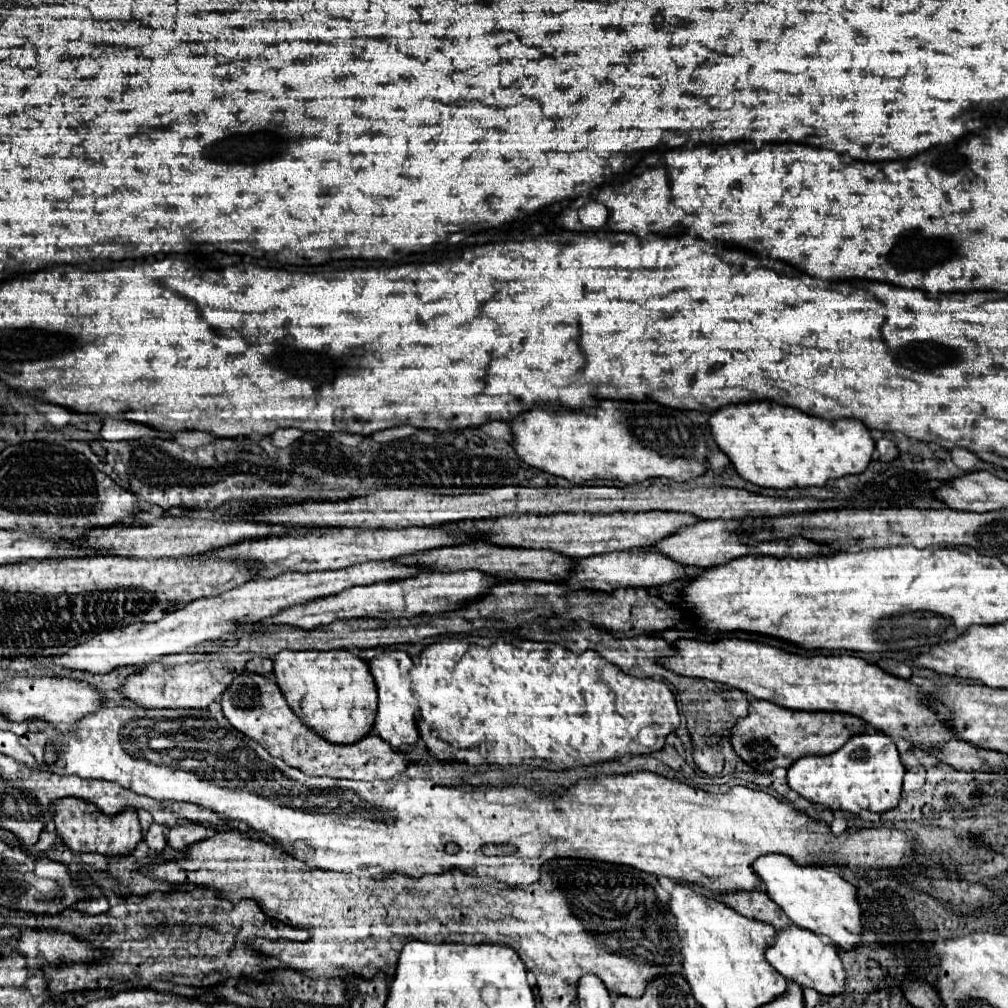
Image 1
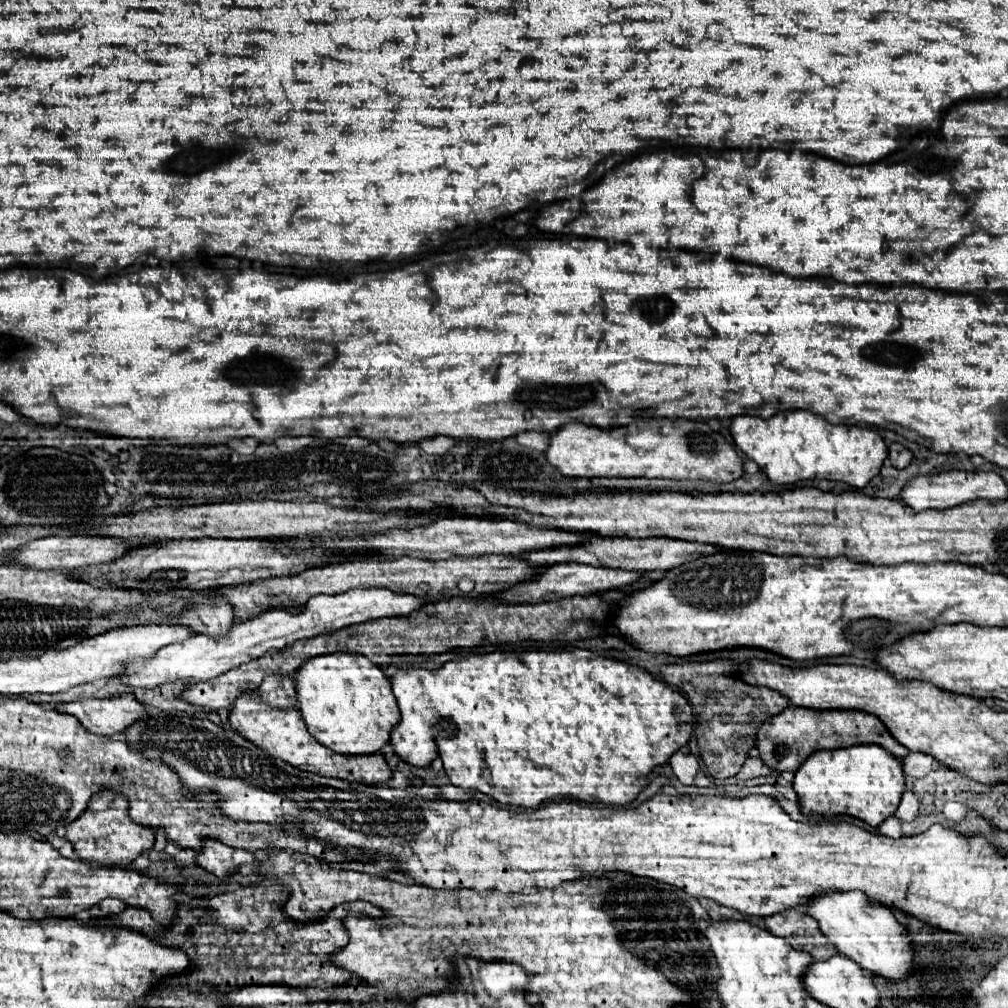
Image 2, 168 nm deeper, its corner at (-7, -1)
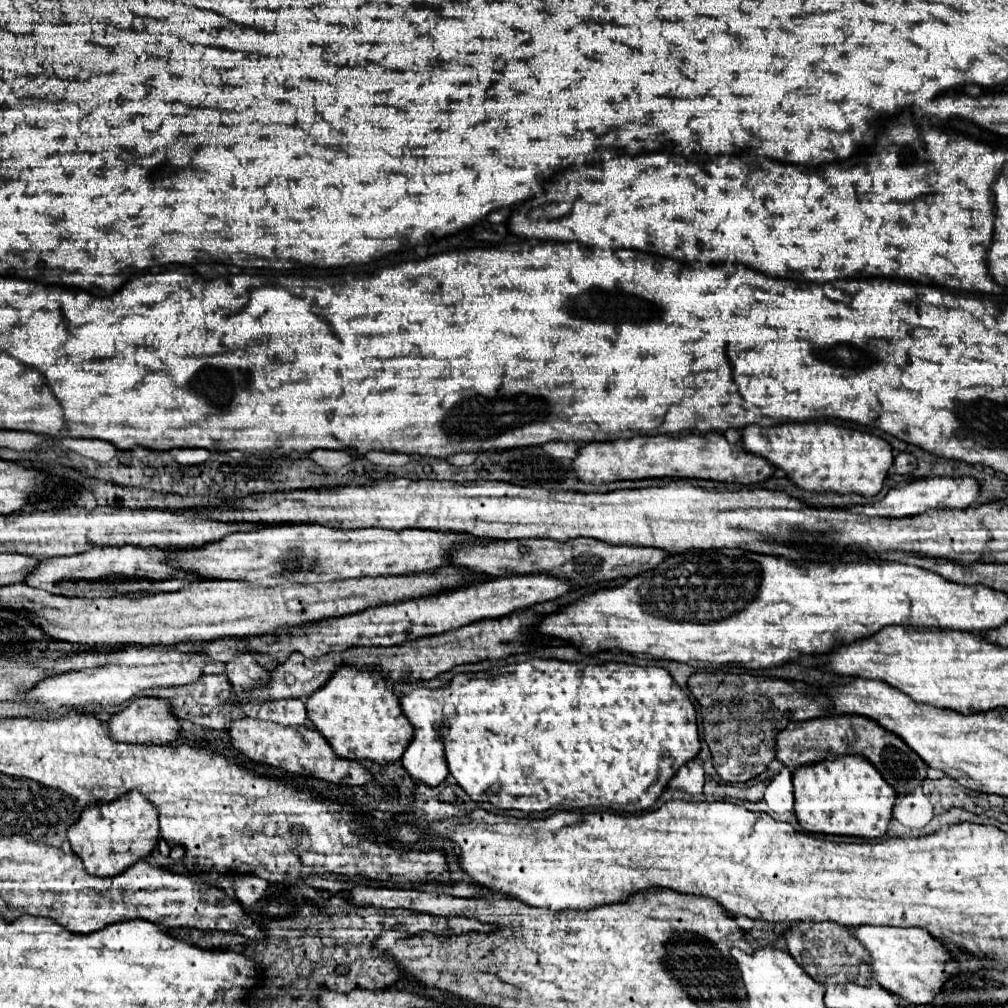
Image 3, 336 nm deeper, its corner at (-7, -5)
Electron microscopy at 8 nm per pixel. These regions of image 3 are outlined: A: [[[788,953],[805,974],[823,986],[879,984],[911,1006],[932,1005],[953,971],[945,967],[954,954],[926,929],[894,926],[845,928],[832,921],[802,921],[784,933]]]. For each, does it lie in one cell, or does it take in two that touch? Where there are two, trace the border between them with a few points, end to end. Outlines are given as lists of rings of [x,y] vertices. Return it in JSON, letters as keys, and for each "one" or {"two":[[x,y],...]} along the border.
{"A":{"two":[[848,928],[870,955],[869,967],[876,983]]}}

